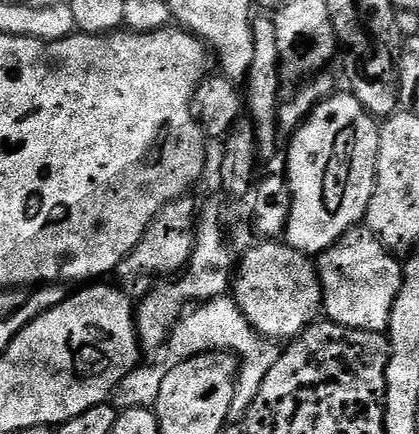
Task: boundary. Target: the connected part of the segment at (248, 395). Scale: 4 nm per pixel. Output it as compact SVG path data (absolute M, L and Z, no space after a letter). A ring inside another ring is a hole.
M231 297L210 299L207 303L198 304L194 309L188 310L171 331L167 342L154 356L155 363L144 362L142 365L136 365L119 382L117 389L111 394L109 400L111 406L118 412L142 407L154 408L157 397L161 393L161 381L165 381L172 366L195 355L204 355L206 351L225 351L238 358L239 382L233 397L231 414L235 417L242 416L255 400L261 381L276 364L280 350L272 340L264 338L255 330L248 318L243 315L239 304Z

